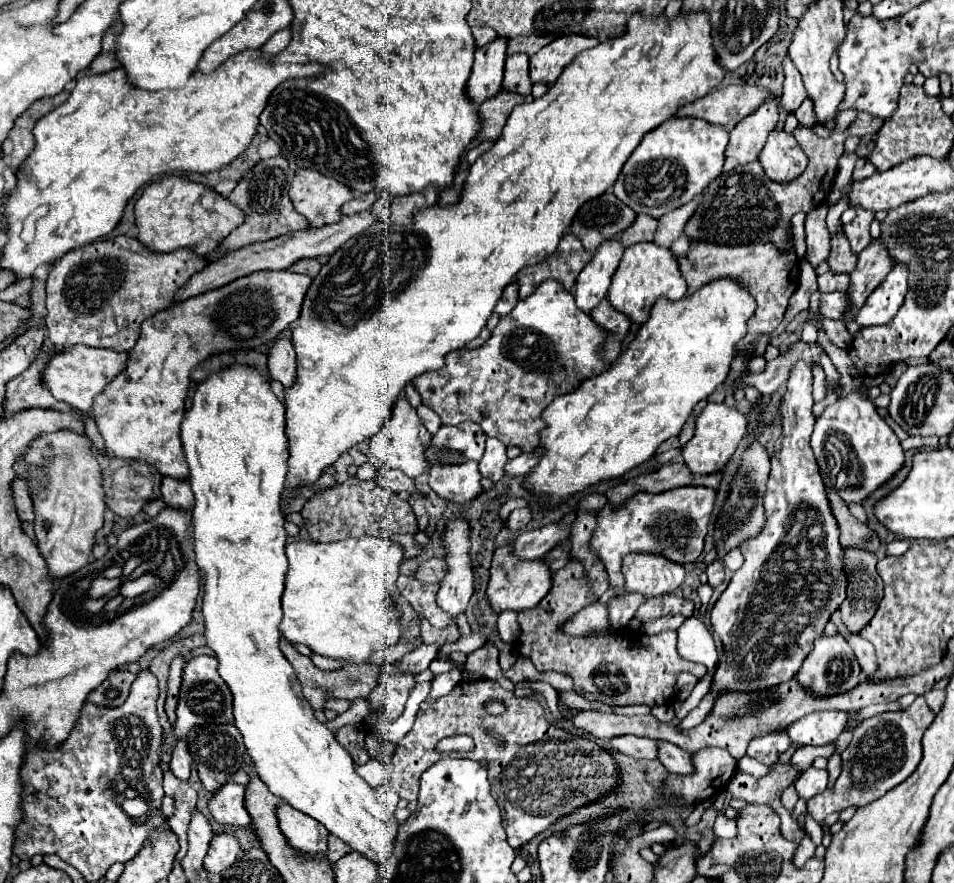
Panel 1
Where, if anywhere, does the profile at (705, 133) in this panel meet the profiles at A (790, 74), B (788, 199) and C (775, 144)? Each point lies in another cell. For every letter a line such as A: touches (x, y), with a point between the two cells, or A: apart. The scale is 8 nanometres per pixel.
A: apart
B: touches (709, 184)
C: apart

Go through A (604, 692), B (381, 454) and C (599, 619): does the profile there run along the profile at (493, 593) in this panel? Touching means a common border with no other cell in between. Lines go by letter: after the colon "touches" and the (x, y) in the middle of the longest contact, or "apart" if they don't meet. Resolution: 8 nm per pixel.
A: touches (541, 598)
B: apart
C: apart

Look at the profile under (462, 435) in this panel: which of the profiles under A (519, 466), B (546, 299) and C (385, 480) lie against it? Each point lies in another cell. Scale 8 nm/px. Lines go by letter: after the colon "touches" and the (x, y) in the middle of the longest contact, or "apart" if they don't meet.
A: apart
B: touches (471, 421)
C: apart

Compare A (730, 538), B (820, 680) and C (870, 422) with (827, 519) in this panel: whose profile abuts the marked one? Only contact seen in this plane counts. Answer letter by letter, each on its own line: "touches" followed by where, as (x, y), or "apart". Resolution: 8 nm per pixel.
A: touches (763, 504)
B: touches (808, 653)
C: touches (815, 457)

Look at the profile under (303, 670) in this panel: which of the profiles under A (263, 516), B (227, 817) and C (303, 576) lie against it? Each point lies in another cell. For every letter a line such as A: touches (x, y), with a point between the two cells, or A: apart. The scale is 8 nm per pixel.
A: touches (295, 675)
B: apart
C: touches (357, 664)

